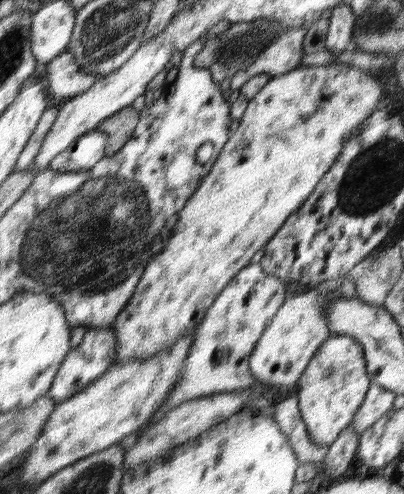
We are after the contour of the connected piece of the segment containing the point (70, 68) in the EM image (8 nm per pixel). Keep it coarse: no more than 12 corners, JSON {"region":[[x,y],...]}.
{"region":[[71,51],[45,64],[55,98],[85,93],[102,74],[85,74]]}

